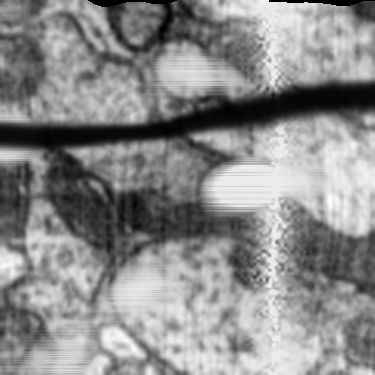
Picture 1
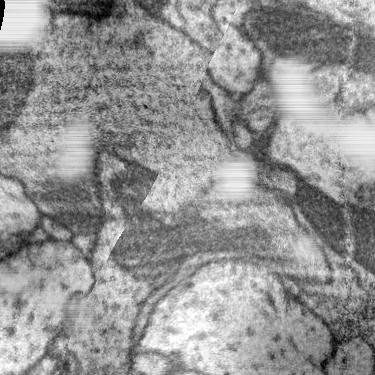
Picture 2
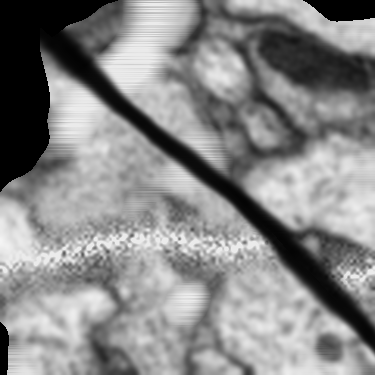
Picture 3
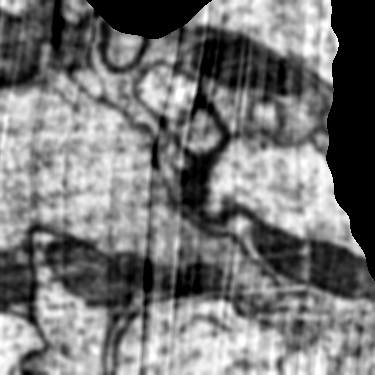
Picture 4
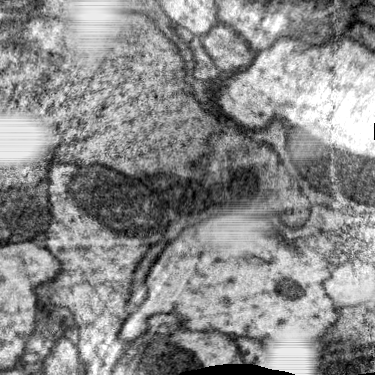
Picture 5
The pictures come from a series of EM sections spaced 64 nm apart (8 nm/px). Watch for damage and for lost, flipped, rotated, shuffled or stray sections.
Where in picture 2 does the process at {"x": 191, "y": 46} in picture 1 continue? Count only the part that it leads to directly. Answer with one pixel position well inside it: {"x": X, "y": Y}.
{"x": 232, "y": 63}

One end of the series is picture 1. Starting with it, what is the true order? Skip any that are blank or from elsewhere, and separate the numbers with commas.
1, 3, 5, 4, 2

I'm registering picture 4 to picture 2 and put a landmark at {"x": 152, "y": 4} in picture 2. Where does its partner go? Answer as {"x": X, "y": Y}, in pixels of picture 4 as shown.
{"x": 83, "y": 80}

